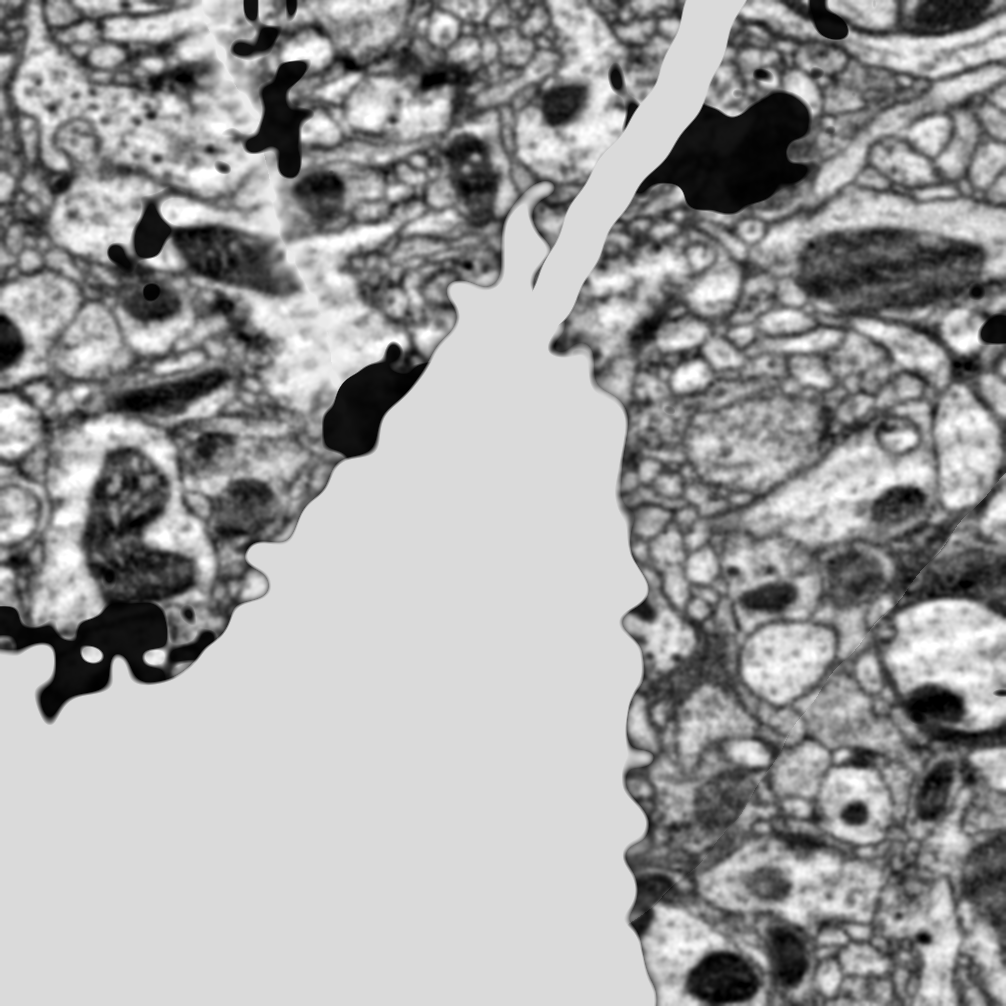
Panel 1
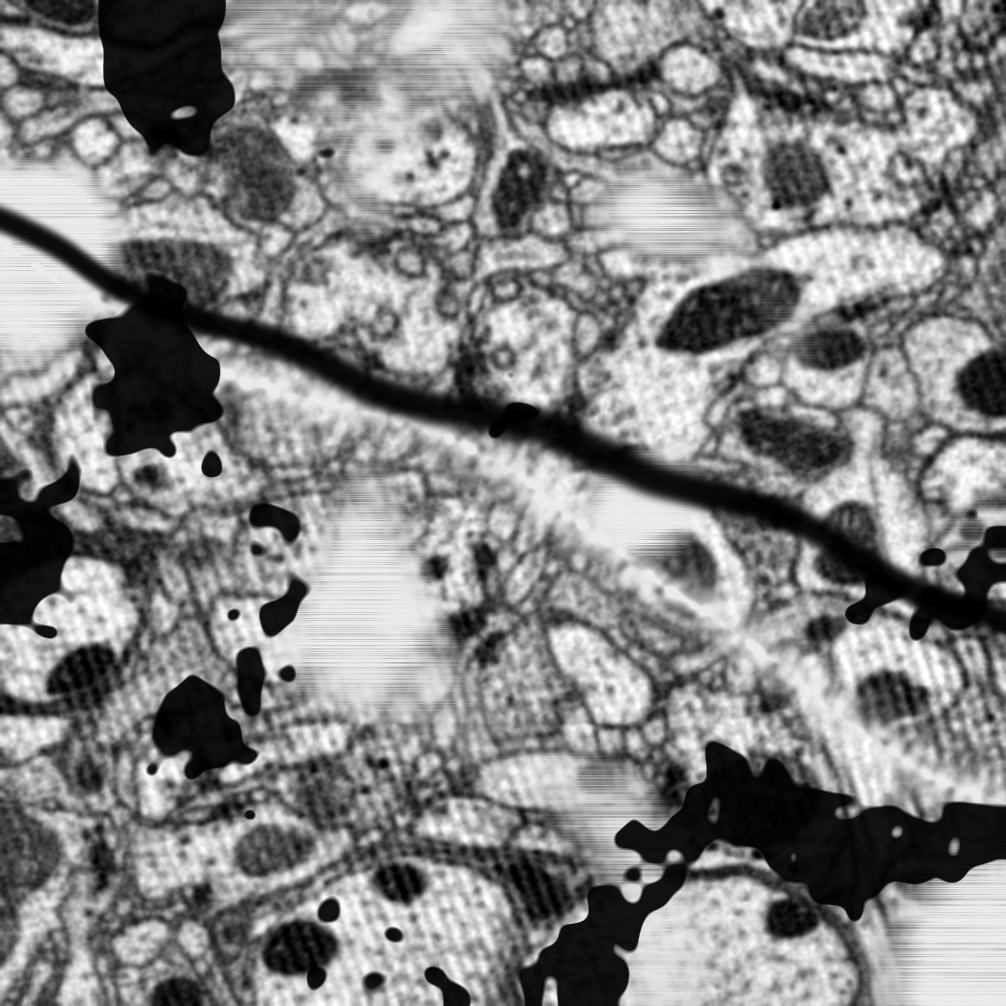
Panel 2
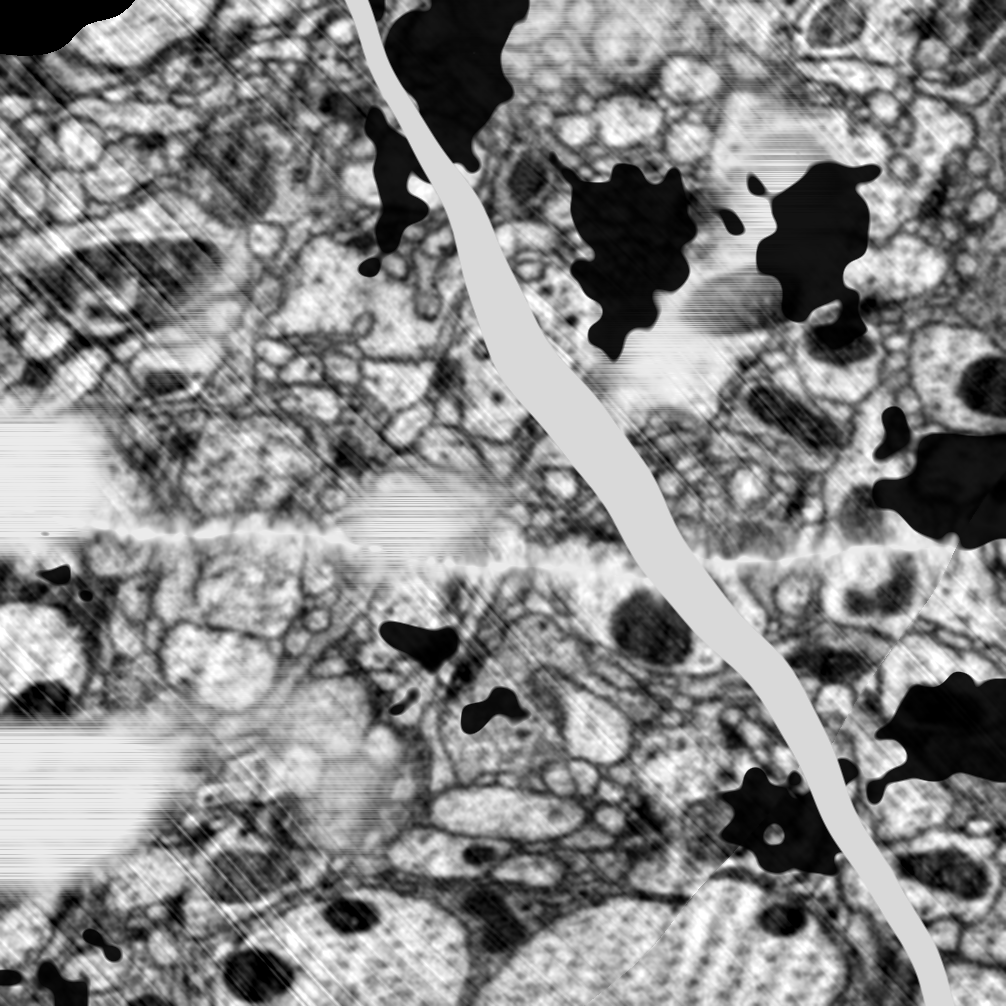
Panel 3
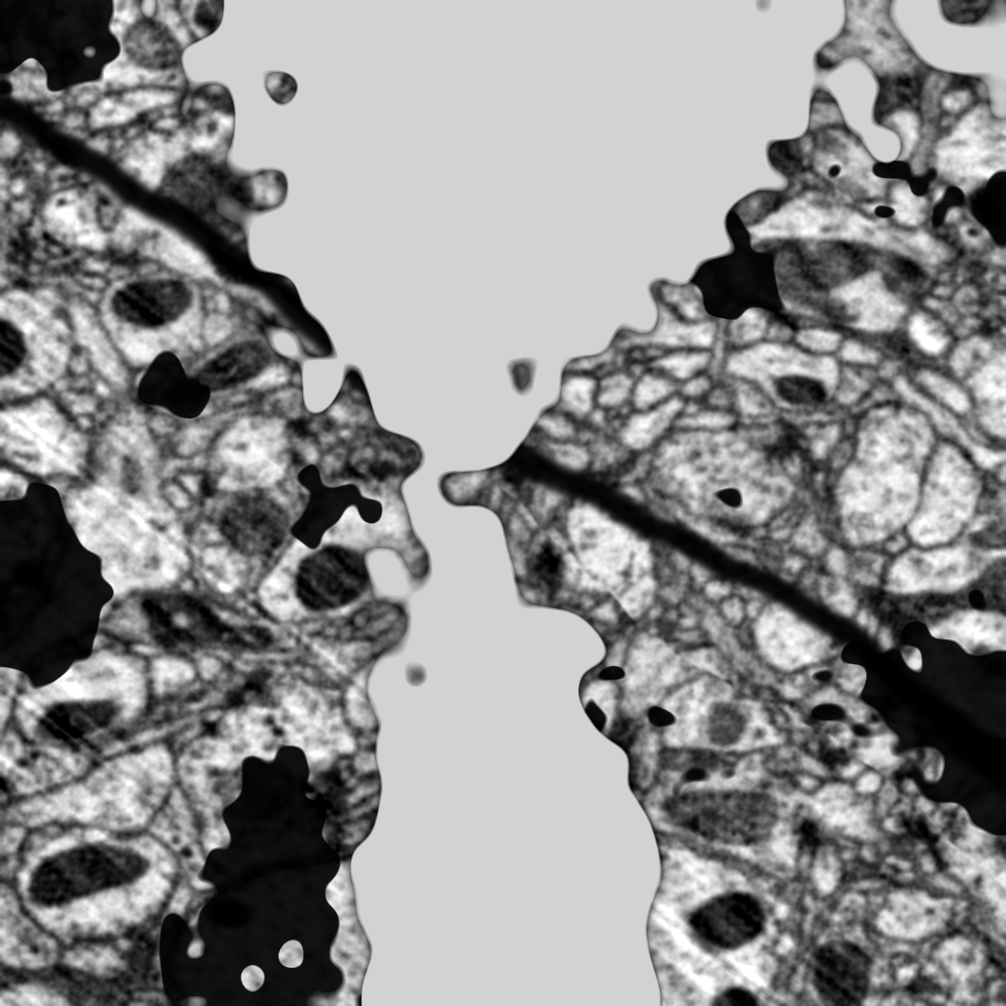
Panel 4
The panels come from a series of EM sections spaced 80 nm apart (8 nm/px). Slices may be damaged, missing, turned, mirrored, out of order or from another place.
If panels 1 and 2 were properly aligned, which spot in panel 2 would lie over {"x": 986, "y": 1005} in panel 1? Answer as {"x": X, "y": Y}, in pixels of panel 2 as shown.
{"x": 30, "y": 982}

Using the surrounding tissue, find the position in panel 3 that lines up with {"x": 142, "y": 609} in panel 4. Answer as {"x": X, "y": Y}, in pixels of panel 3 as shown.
{"x": 874, "y": 635}

